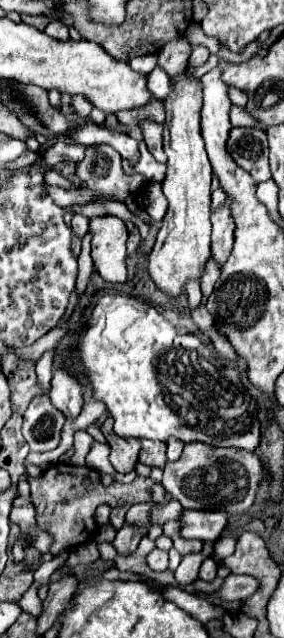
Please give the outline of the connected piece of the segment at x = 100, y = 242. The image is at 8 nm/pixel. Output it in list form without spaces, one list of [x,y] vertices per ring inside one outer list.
[[[117,216],[89,218],[89,232],[91,232],[91,258],[95,262],[97,272],[107,282],[125,282],[127,228],[123,220]]]

